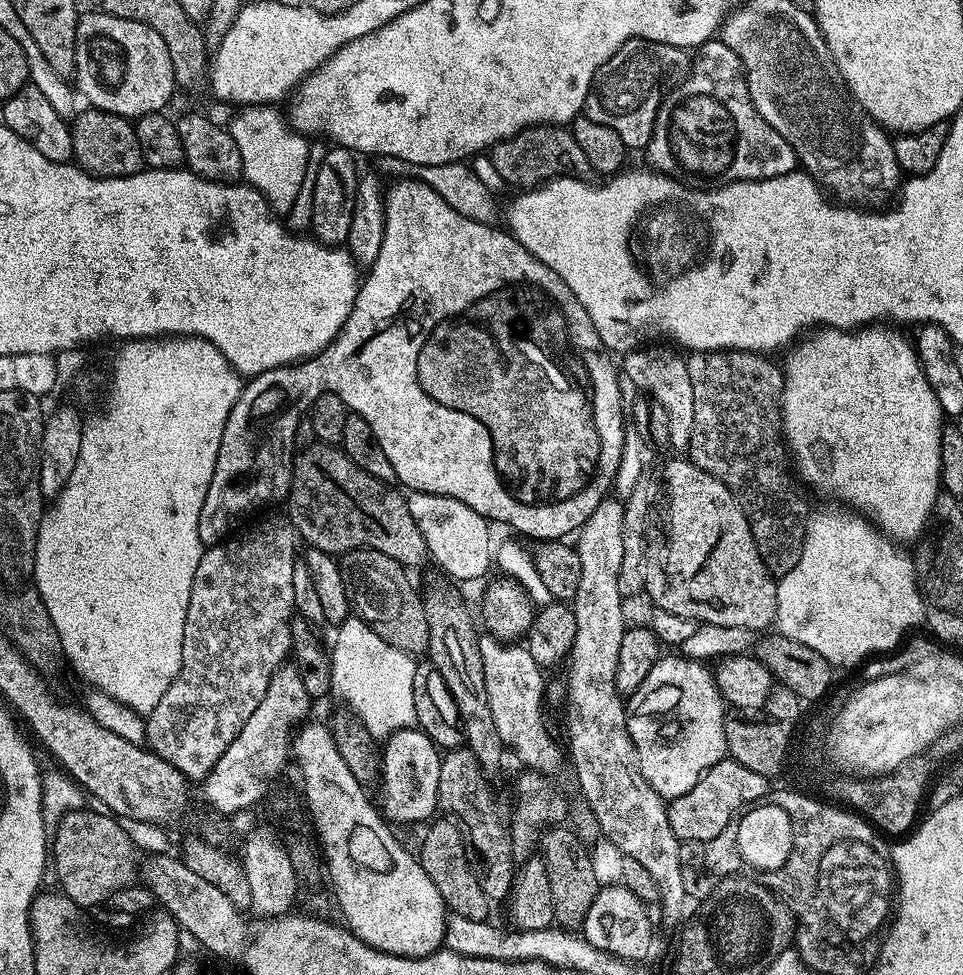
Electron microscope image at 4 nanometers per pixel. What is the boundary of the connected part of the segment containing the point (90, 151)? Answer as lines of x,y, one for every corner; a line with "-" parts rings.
85,107
71,121
72,154
75,163
97,178
109,176
133,176
145,171
142,146
138,146
138,134
131,119
103,112
100,108

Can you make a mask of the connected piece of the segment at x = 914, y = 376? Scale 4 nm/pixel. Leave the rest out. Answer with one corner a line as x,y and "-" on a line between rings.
864,326
859,330
822,330
805,348
794,353
788,365
783,365
784,391
782,393
782,431
787,447
794,457
795,467
799,475
809,485
825,488
828,492
840,496
841,501
850,503
858,512
870,517
884,532
897,541
919,537
928,523
928,515
937,496
942,491
940,483
940,435
946,426
946,417
938,406
938,398
928,382
923,370
920,369
920,359
916,356
915,347
908,344
896,332
880,330
878,326

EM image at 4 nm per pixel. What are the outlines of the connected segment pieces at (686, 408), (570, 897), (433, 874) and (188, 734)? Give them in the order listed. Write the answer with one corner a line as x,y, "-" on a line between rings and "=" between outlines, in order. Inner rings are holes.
656,346
633,349
623,357
620,368
623,377
627,378
642,391
650,394
665,407
670,419
670,438
673,447
687,447
690,432
694,426
694,388
690,383
687,361
=
549,826
540,833
538,855
546,866
546,878
550,878
555,923
569,930
579,929
590,910
590,902
594,902
602,887
602,881
596,877
596,864
592,861
587,846
568,826
=
451,819
448,820
427,825
428,833
420,844
420,852
418,851
419,862
430,876
431,882
434,882
434,886
438,888
449,913
462,918
487,921
490,916
488,915
490,901
482,890
479,875
474,871
473,865
472,868
468,865
470,852
466,847
465,833
=
283,523
260,524
257,528
252,528
249,532
242,533
241,536
233,535
219,544
205,547
200,553
198,570
194,570
194,582
190,586
190,606
186,610
186,618
184,619
182,666
178,670
174,682
170,682
166,694
162,694
162,698
158,701
158,706
154,706
154,710
147,713
146,716
148,726
146,742
151,751
157,752
162,759
170,762
170,766
177,768
185,778
189,778
191,781
192,779
196,780
196,782
203,781
208,771
218,762
218,758
222,758
222,754
228,749
230,742
234,742
234,738
238,738
242,726
246,726
246,722
250,719
250,714
254,714
254,710
258,710
258,702
262,702
262,698
266,698
266,690
270,686
270,680
277,668
287,661
284,659
289,659
292,650
290,621
294,616
292,581
294,570
298,565
298,552
296,556
298,533
291,523

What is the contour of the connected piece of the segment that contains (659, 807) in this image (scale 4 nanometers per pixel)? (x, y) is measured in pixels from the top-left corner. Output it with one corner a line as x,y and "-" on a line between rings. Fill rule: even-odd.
606,498
598,506
598,510
590,514
583,528
579,529
580,541
575,541
574,544
578,558
582,558
582,579
578,582
578,594
570,604
576,619
576,633
570,653
572,666
568,672
568,752
572,755
572,768
576,771
580,792
584,795
597,826
604,831
605,838
617,848
620,856
629,856
646,866
646,871
660,887
665,914
672,920
687,922
697,915
698,900
683,889
680,861
682,842
676,837
674,830
670,830
668,805
664,797
653,790
646,778
642,778
636,747
628,733
625,697
616,685
618,650
622,646
622,634
626,627
622,616
624,598
618,592
618,570
621,569
623,556
623,518
621,501

